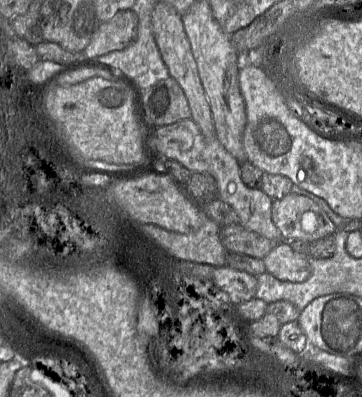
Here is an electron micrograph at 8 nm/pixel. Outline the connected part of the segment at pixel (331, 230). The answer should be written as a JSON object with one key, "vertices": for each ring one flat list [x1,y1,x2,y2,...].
{"vertices":[[292,192,273,200,272,220,283,240,312,242,336,233,335,224,317,203]]}

